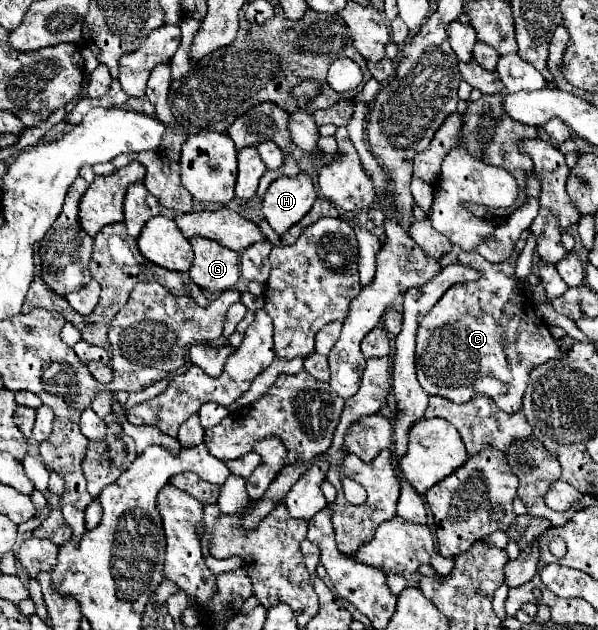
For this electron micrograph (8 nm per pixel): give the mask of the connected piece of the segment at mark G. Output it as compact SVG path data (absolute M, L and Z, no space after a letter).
M192 236L190 244L194 248L194 262L188 274L200 288L222 292L236 286L240 270L238 254L234 250L200 236Z

